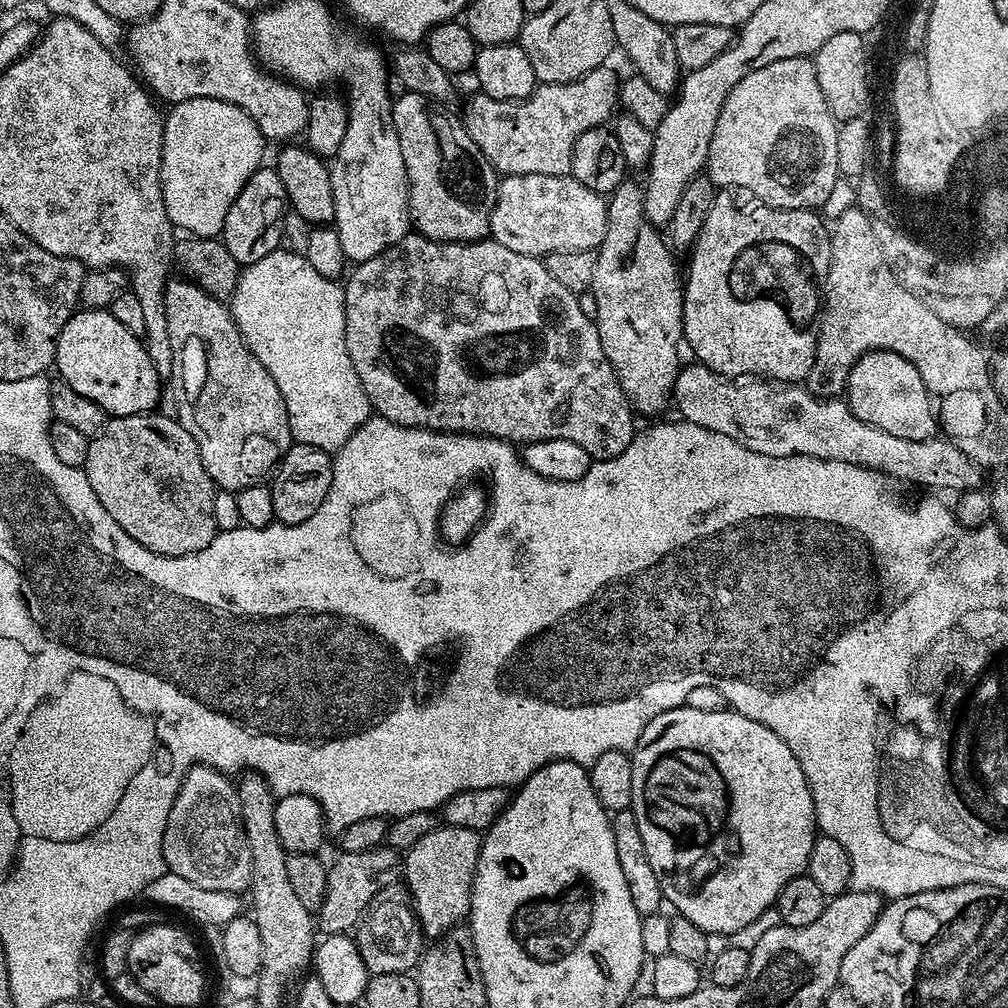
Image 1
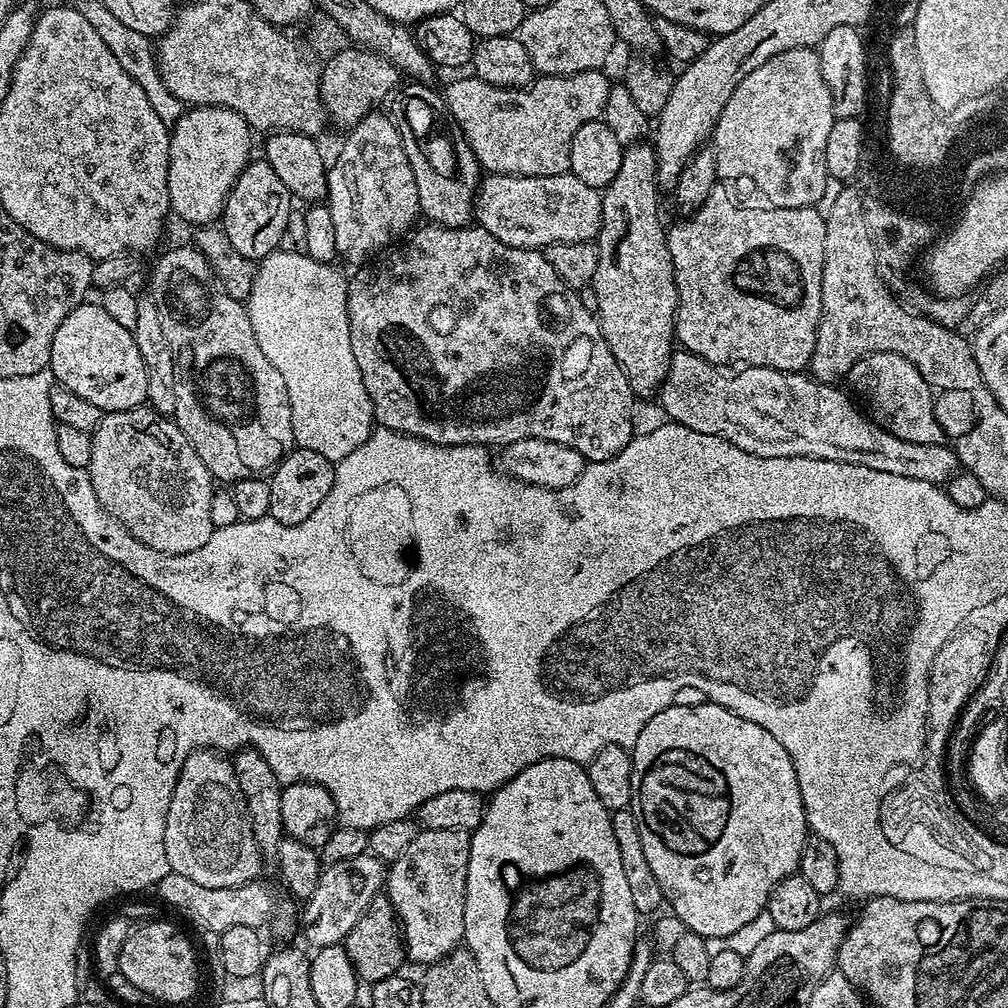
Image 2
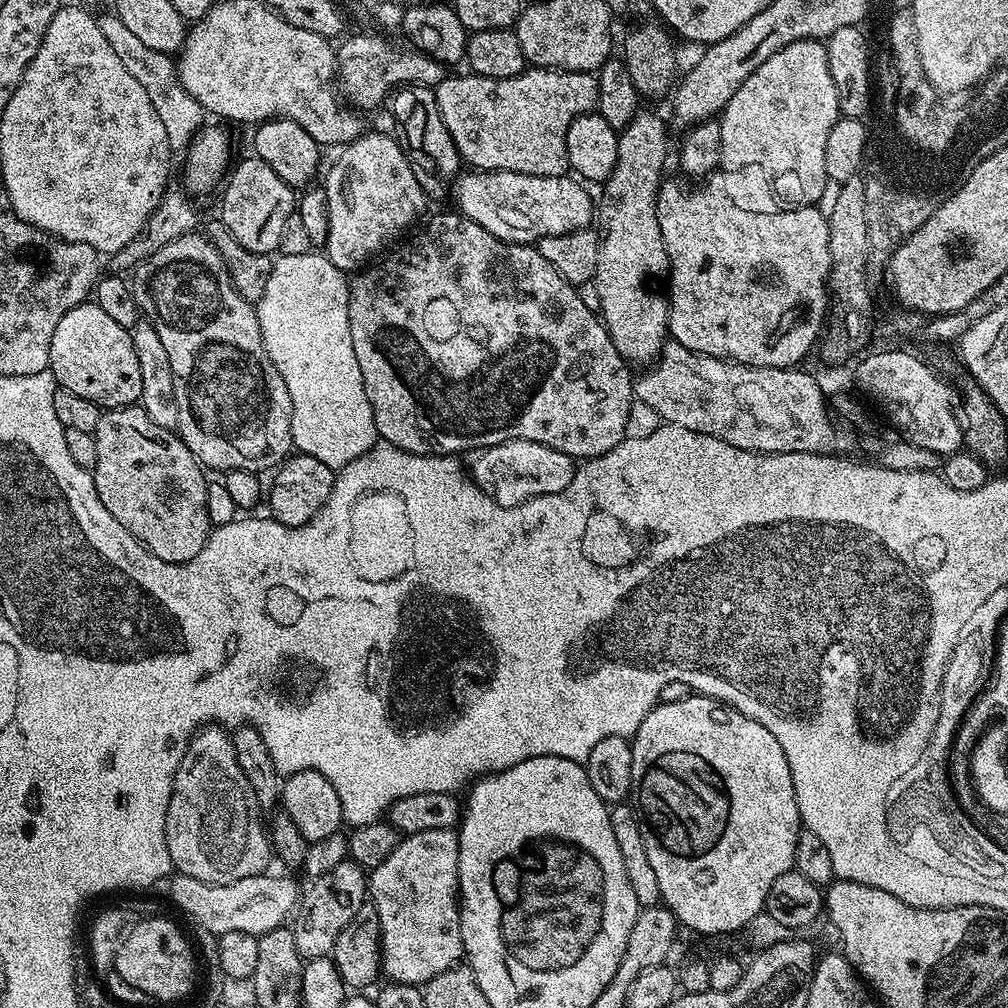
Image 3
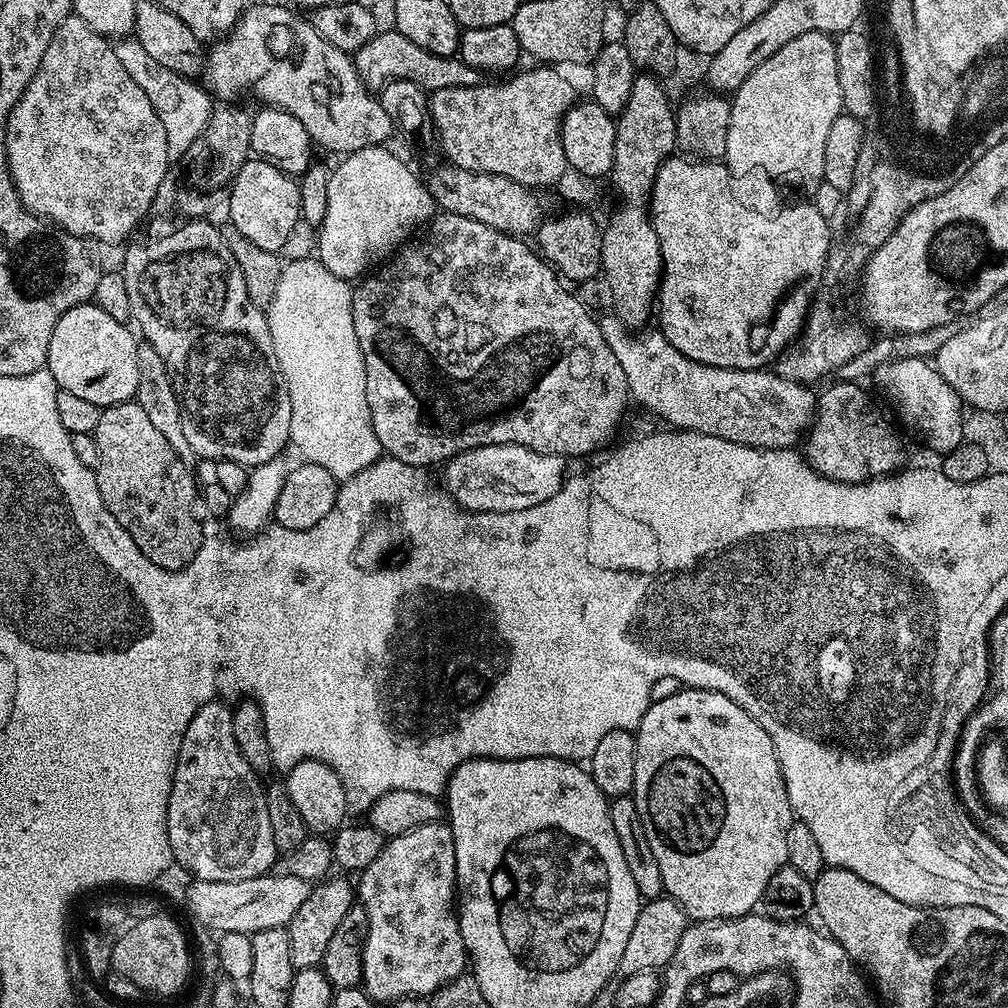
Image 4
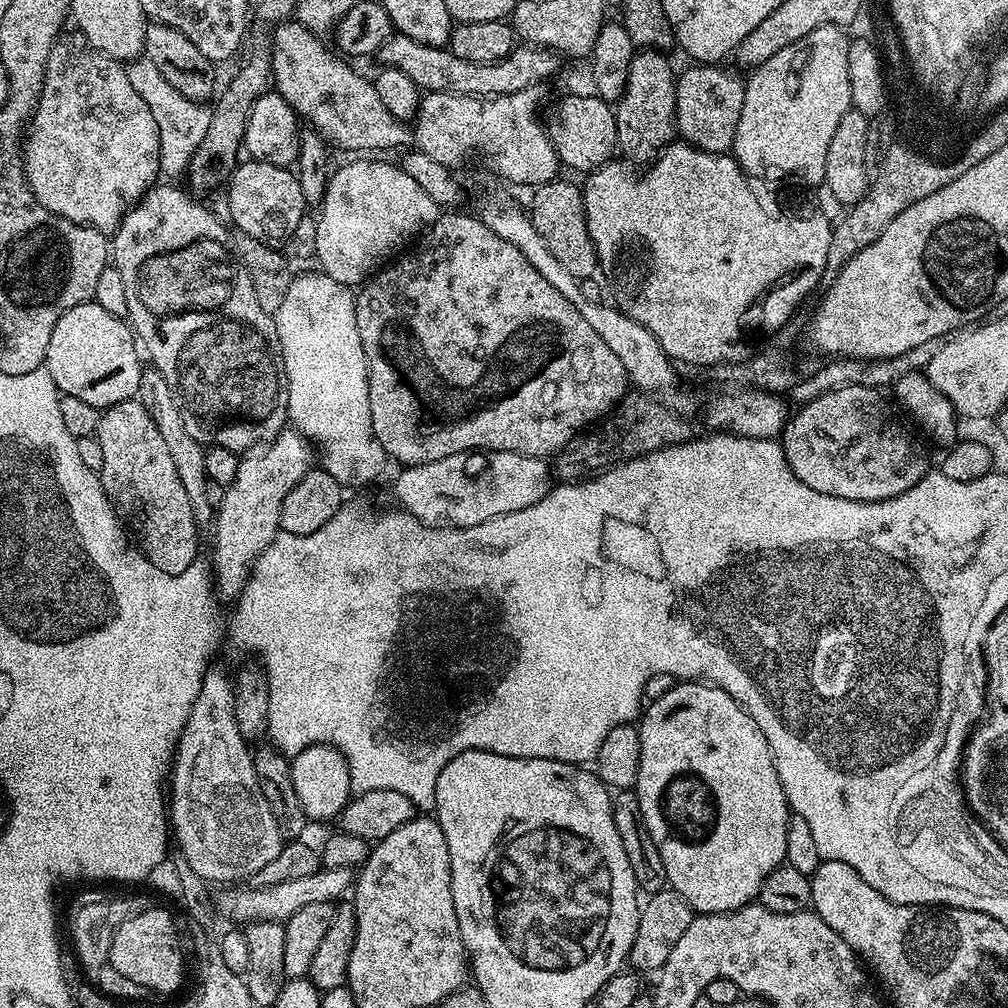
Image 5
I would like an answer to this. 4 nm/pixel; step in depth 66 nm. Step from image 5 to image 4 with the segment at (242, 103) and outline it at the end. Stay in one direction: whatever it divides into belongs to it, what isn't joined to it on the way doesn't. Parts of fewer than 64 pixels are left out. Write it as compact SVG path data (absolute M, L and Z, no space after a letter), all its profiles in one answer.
M224 102L213 107L212 116L209 118L208 126L202 135L202 145L208 152L213 152L216 157L212 164L205 168L187 168L186 163L176 162L171 165L162 178L162 186L158 186L156 203L153 204L150 213L152 224L160 228L163 224L171 225L175 216L184 216L188 220L203 220L212 218L216 211L227 205L232 193L232 183L242 170L242 166L250 159L250 130L252 129L253 113L247 112L236 102Z

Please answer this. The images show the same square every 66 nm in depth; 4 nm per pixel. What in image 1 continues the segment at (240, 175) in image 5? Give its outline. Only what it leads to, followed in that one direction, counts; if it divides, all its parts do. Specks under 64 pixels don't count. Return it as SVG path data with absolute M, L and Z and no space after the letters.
M260 167L252 175L250 182L242 186L238 198L234 198L234 206L230 206L230 214L226 214L222 233L226 250L230 250L230 254L234 254L234 258L242 266L258 262L258 258L266 258L266 254L277 251L280 248L284 214L289 208L288 195L275 167Z

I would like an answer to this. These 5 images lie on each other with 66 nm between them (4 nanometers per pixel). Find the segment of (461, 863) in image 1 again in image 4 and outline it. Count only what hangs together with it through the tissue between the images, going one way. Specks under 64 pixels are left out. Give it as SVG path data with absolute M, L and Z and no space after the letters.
M441 822L438 824L418 826L406 834L391 837L385 843L382 854L378 854L378 858L374 858L374 862L370 862L370 866L362 869L358 879L360 879L360 888L358 884L358 903L366 910L366 918L368 919L368 929L366 930L366 938L364 939L364 953L362 954L362 970L364 971L362 987L364 993L368 995L369 1000L375 1002L377 1005L384 1004L384 1006L388 1006L391 1005L393 1000L401 1000L407 996L428 998L431 997L432 993L437 992L443 984L448 984L454 978L461 976L466 968L466 953L464 950L464 939L460 933L458 908L454 903L454 889L456 886L454 834L447 823Z

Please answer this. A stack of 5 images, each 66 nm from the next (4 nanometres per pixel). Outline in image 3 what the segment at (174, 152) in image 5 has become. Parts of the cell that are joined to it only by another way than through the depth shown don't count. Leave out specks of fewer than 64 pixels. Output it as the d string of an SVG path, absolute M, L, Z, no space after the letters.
M108 13L100 19L100 29L106 34L106 40L114 49L114 54L122 61L122 66L143 87L150 97L150 102L157 111L162 126L166 129L167 140L170 142L173 151L181 151L191 143L192 137L198 132L205 119L205 111L201 104L182 86L179 73L176 70L175 61L169 53L151 50L150 46L139 41L138 34L133 34L127 29L126 24L118 18L115 13Z

